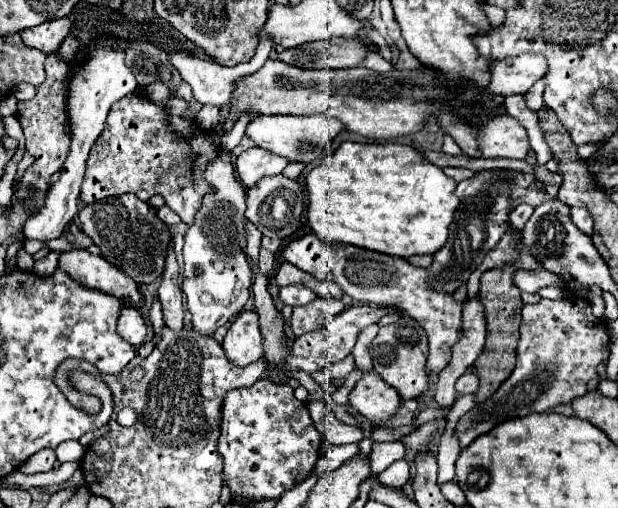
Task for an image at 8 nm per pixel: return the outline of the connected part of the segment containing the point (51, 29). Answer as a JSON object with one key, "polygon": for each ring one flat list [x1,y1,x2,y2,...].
{"polygon":[[67,17,63,19,53,19,53,21,45,21,37,27,25,29,21,31,21,39,35,49,41,49,45,53,53,53,61,41,65,39,65,35,71,31,71,21]]}

